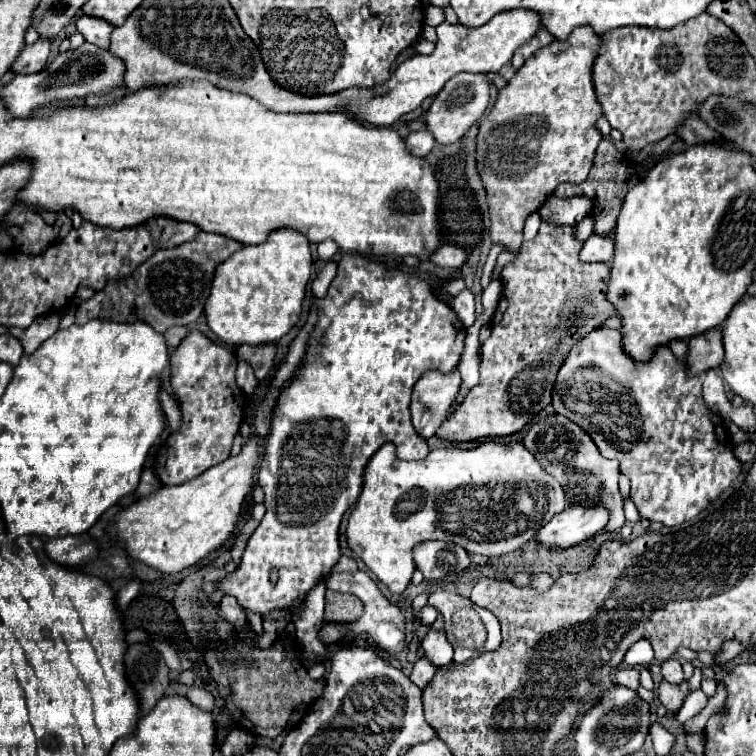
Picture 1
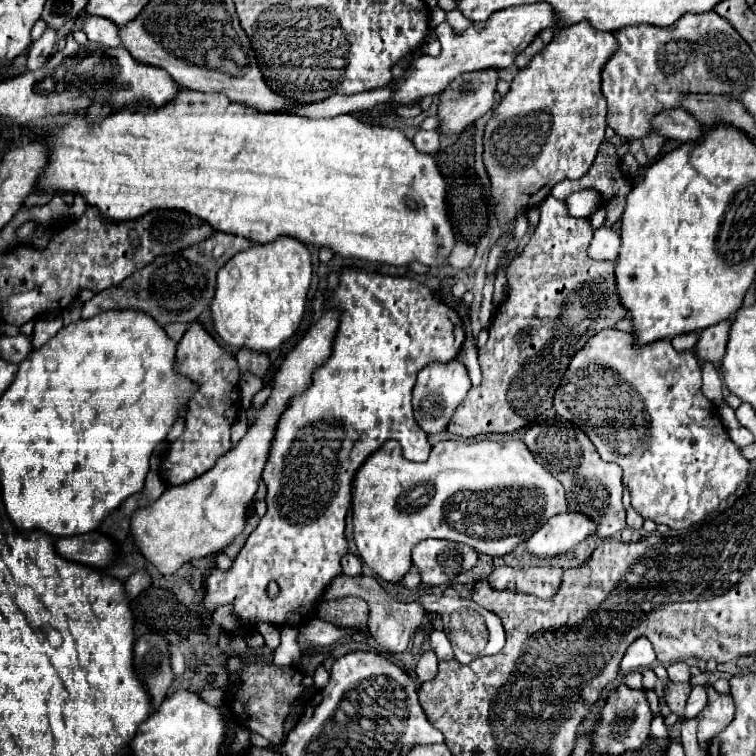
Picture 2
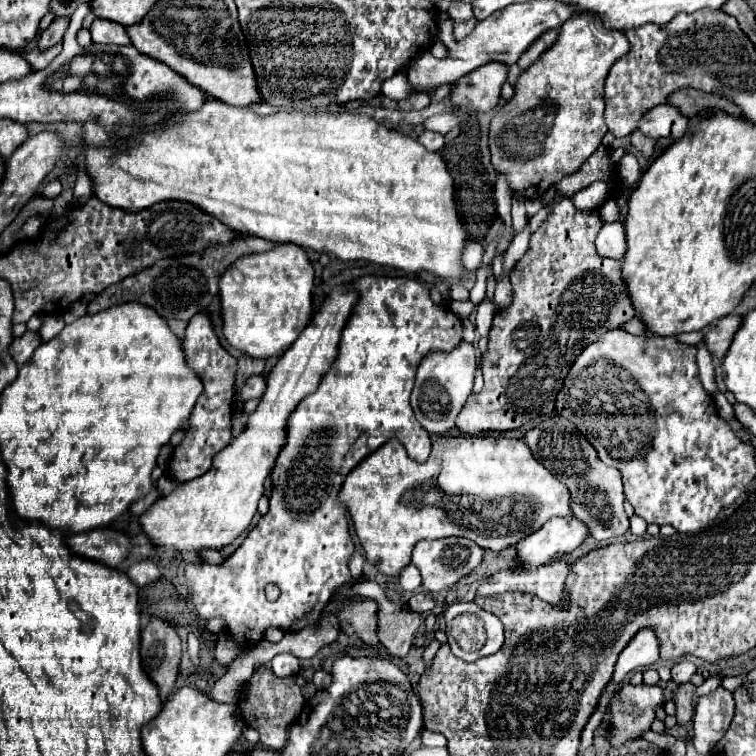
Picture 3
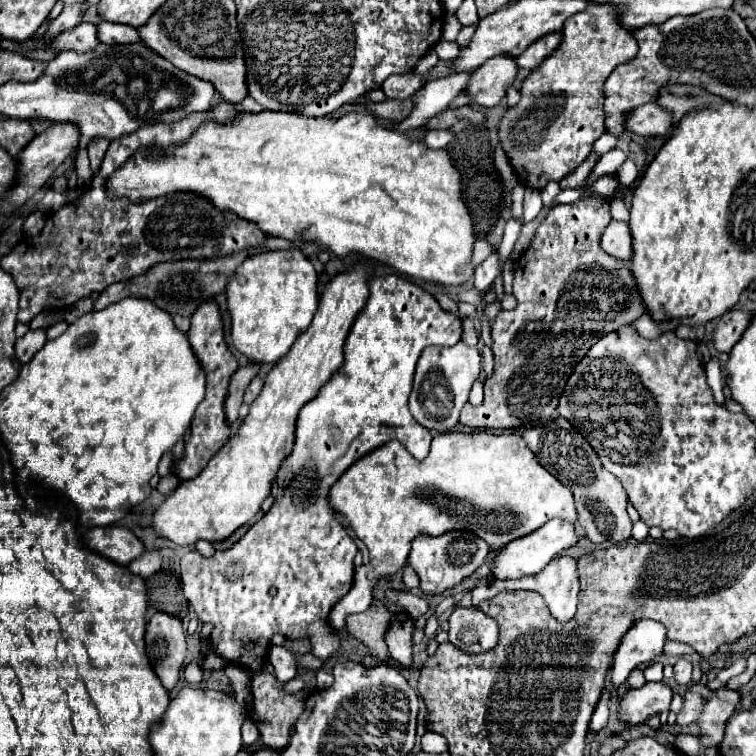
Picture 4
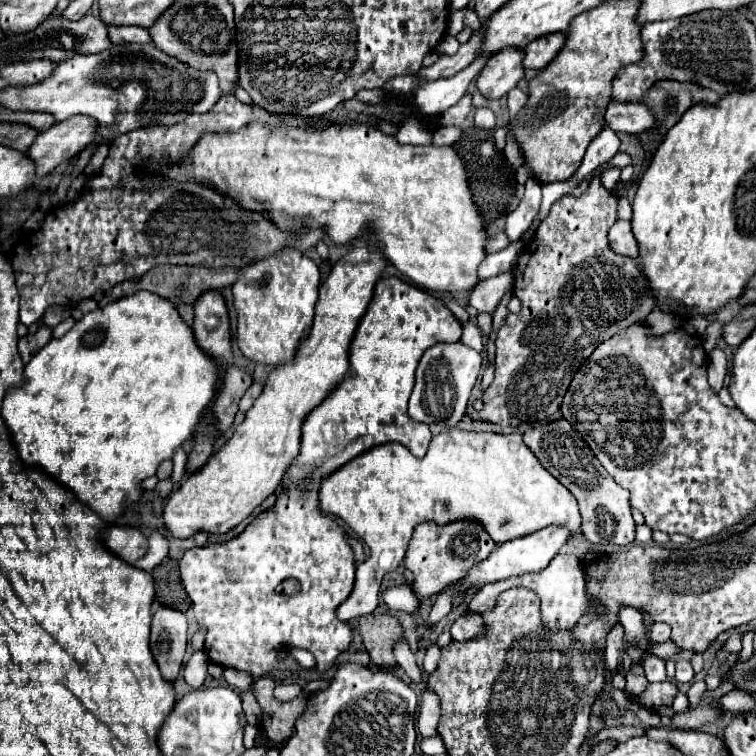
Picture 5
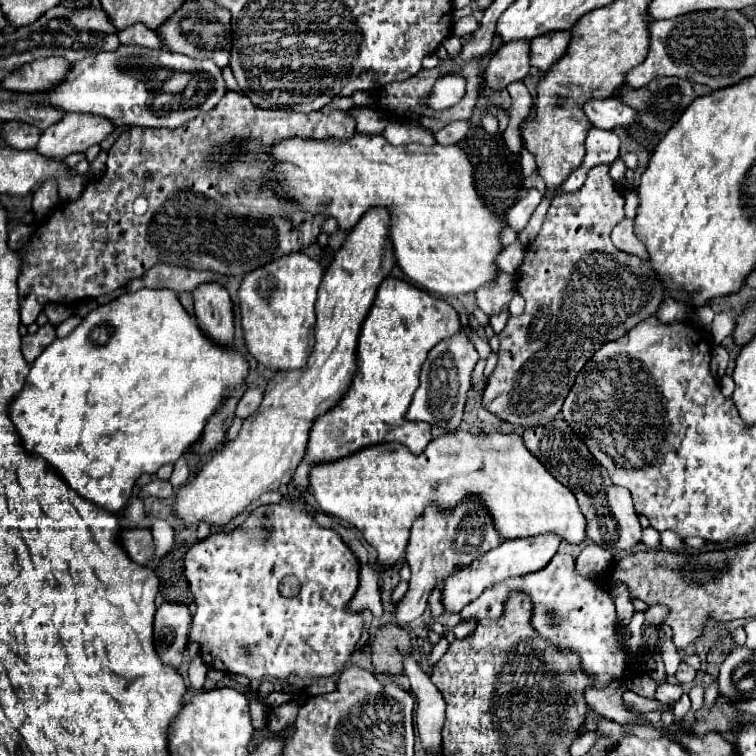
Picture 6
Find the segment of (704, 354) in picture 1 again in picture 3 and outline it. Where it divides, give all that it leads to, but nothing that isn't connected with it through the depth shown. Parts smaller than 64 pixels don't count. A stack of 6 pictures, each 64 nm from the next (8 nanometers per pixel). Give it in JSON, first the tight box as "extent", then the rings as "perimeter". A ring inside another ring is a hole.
{"extent":[706,314,742,358],"perimeter":[[[728,314],[724,318],[720,318],[714,326],[710,326],[710,330],[706,332],[706,346],[708,350],[718,356],[718,358],[724,358],[730,344],[732,344],[732,338],[736,336],[738,328],[740,328],[740,322],[742,322],[742,316],[738,314]]]}

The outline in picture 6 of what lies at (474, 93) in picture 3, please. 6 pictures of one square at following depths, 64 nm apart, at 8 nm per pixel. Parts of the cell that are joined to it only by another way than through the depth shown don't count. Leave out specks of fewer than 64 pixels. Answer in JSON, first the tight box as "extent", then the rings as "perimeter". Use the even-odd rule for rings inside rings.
{"extent":[484,40,530,90],"perimeter":[[[530,40],[502,44],[484,70],[484,80],[492,90],[504,90],[510,82],[522,80],[530,70]]]}

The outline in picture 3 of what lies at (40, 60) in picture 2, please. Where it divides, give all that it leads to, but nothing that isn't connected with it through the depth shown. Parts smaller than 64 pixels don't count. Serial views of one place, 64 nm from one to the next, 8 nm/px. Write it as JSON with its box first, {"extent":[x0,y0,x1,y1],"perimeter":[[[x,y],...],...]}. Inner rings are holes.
{"extent":[40,18,70,48],"perimeter":[[[62,18],[62,20],[54,20],[44,32],[42,32],[42,38],[40,38],[40,48],[50,48],[58,42],[62,42],[64,34],[66,34],[66,28],[70,26],[70,18]]]}

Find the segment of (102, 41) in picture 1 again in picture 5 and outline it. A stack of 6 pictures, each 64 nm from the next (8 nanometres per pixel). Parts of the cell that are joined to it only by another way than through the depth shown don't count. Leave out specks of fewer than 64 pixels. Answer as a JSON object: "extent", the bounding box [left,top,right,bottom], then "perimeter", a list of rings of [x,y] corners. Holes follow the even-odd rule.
{"extent":[108,26,150,44],"perimeter":[[[108,26],[110,40],[114,44],[128,44],[128,42],[138,42],[138,44],[148,44],[150,32],[142,26]]]}

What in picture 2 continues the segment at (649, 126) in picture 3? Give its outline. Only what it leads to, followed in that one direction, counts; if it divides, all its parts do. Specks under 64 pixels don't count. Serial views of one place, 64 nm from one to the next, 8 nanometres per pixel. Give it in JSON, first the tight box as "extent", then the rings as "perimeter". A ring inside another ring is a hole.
{"extent":[652,108,702,142],"perimeter":[[[672,108],[672,110],[662,110],[652,122],[652,132],[686,142],[686,140],[696,140],[702,132],[702,126],[682,108]]]}

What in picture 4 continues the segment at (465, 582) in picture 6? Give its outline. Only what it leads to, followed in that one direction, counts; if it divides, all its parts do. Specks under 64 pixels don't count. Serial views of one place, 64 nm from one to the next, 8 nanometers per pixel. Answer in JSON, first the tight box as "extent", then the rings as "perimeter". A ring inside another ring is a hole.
{"extent":[490,520,578,580],"perimeter":[[[550,520],[546,522],[542,528],[538,528],[536,532],[522,536],[518,540],[512,540],[510,544],[506,544],[506,548],[500,548],[498,554],[494,556],[492,564],[490,564],[490,576],[492,578],[500,578],[500,580],[508,580],[508,578],[522,578],[528,574],[538,574],[546,568],[546,564],[558,556],[562,550],[566,550],[568,546],[576,544],[578,534],[576,534],[576,526],[564,520]]]}

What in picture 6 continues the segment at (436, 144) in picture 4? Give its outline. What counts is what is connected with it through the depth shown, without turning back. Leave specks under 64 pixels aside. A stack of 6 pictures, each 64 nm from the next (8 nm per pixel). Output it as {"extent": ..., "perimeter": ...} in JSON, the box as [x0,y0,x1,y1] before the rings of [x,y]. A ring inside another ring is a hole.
{"extent":[436,120,470,144],"perimeter":[[[458,120],[458,122],[452,122],[446,128],[442,128],[442,132],[436,134],[436,140],[438,140],[438,144],[456,144],[466,136],[468,130],[470,130],[470,122]]]}

